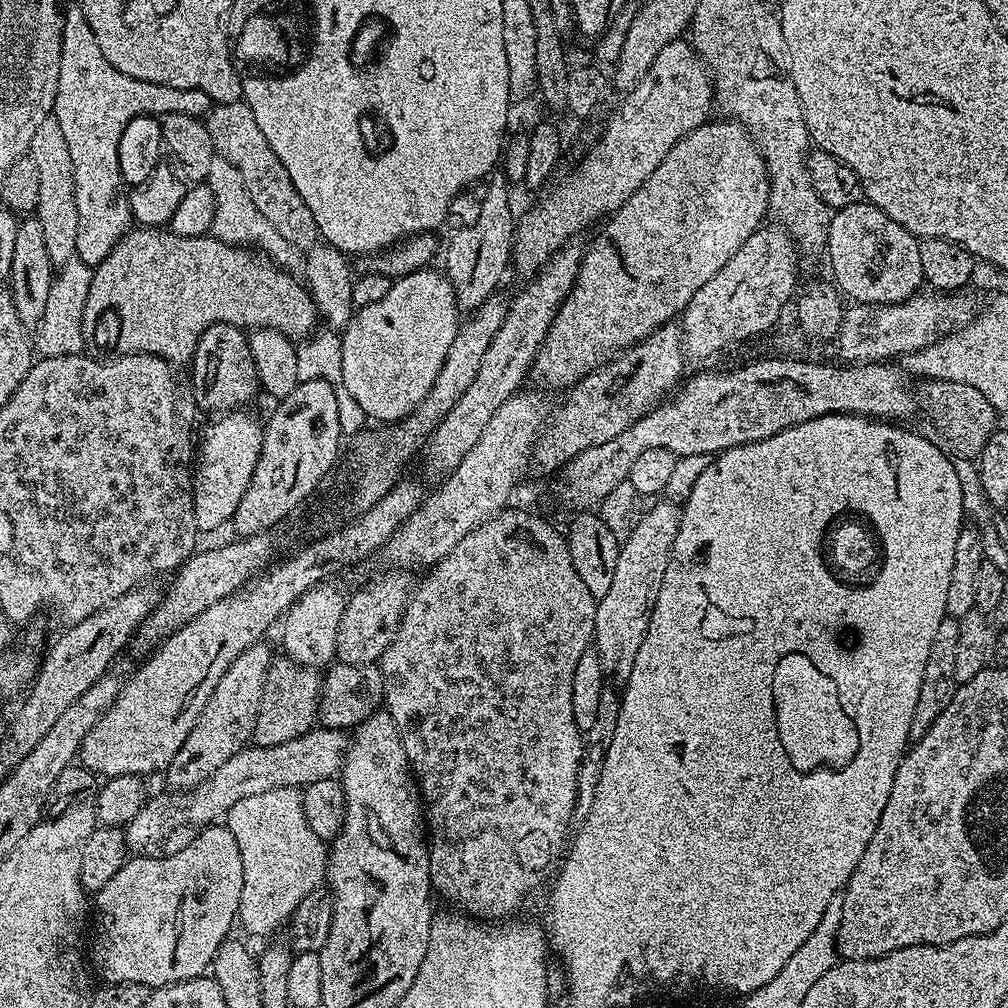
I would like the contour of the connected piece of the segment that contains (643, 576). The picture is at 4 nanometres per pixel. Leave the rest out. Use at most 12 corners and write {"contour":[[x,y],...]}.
{"contour":[[661,499],[623,537],[594,651],[626,678],[678,536]]}

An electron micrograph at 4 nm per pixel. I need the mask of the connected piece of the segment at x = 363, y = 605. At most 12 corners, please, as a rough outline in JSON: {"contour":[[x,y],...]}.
{"contour":[[392,566],[344,601],[336,660],[376,664],[414,588]]}

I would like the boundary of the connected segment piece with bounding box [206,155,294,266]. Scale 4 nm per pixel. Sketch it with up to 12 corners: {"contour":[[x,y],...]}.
{"contour":[[226,158],[210,162],[211,235],[257,244],[288,266],[293,247],[258,212]]}

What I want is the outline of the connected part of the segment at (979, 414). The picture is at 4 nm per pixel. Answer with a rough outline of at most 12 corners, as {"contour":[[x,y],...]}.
{"contour":[[928,380],[922,404],[939,439],[975,461],[998,409],[966,382]]}

